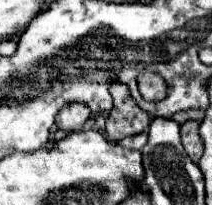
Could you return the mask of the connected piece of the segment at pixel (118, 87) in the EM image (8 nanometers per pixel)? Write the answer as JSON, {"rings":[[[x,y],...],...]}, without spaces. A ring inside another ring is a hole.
{"rings":[[[113,79],[109,83],[109,93],[113,97],[113,109],[109,111],[105,123],[107,139],[121,141],[125,137],[143,133],[149,127],[151,117],[143,109],[139,109],[137,103],[131,99],[127,85],[119,79]]]}

